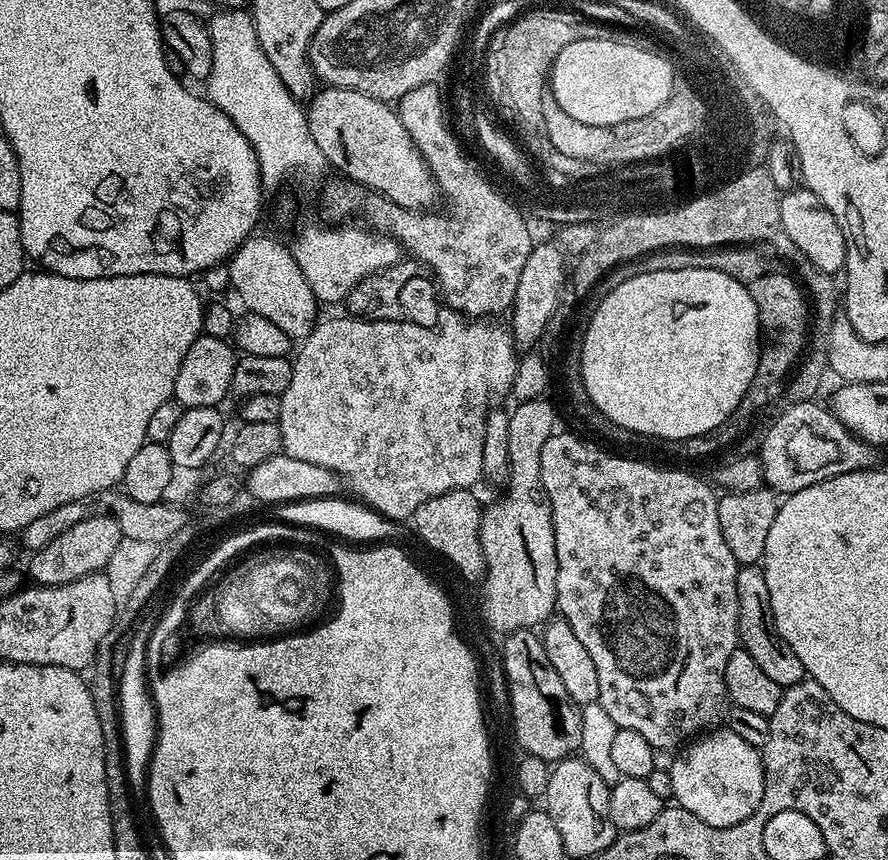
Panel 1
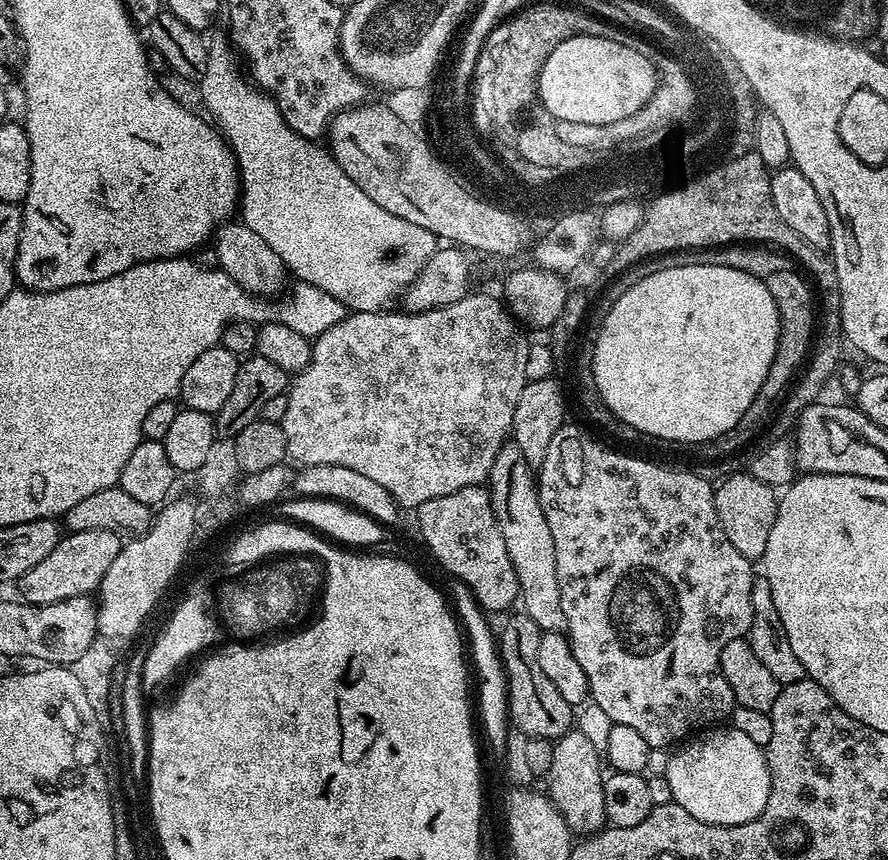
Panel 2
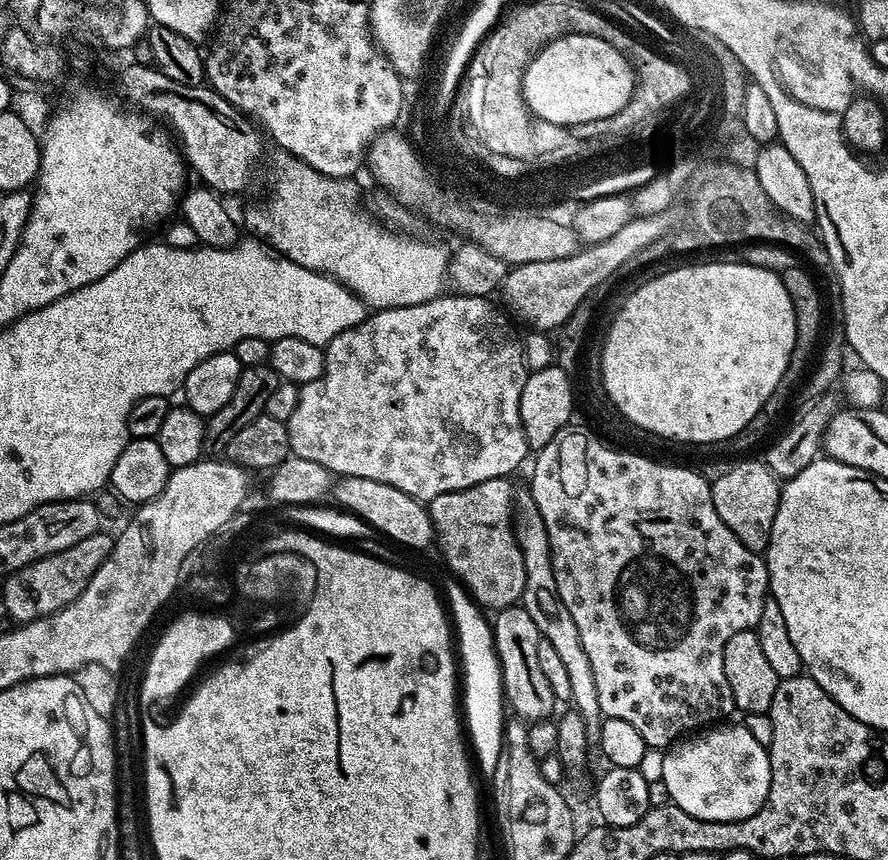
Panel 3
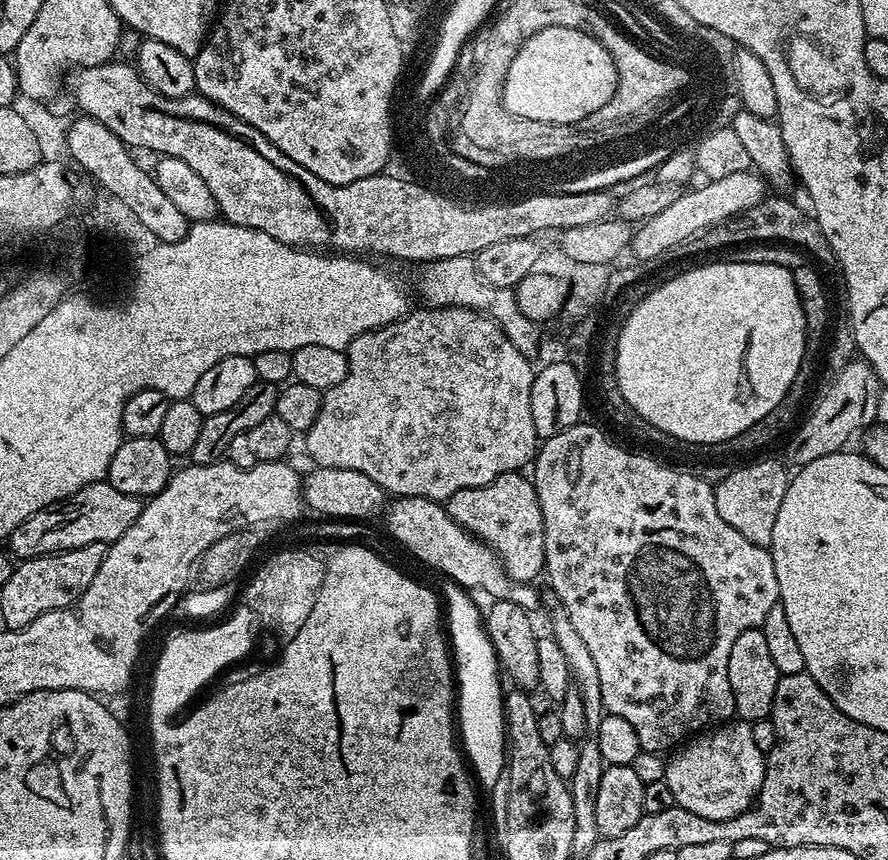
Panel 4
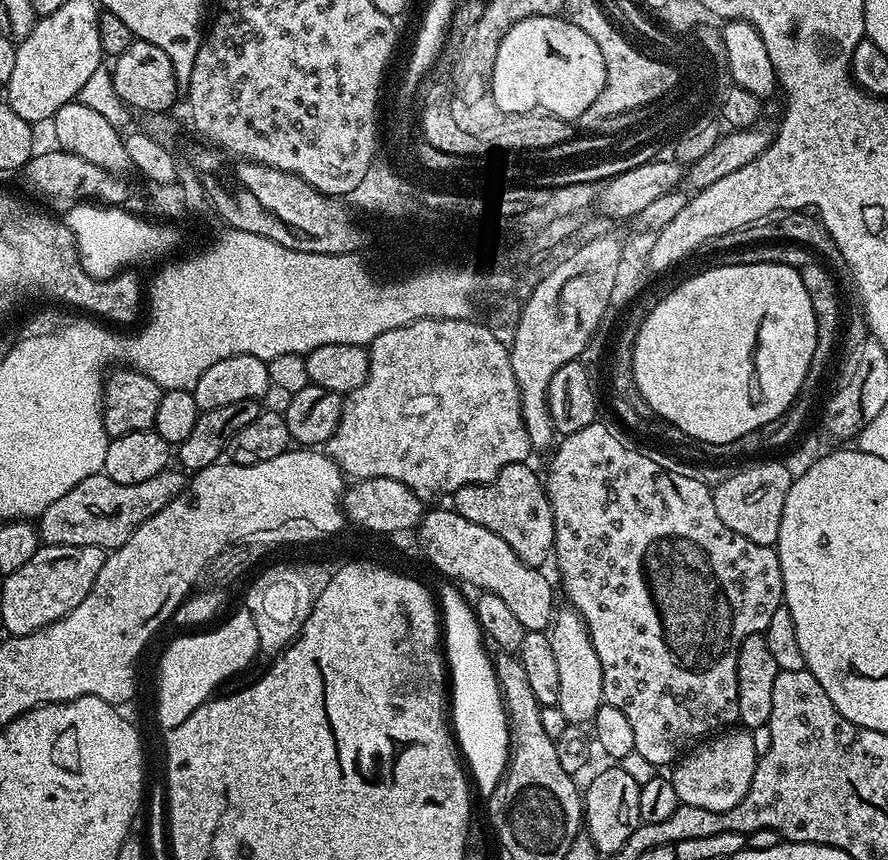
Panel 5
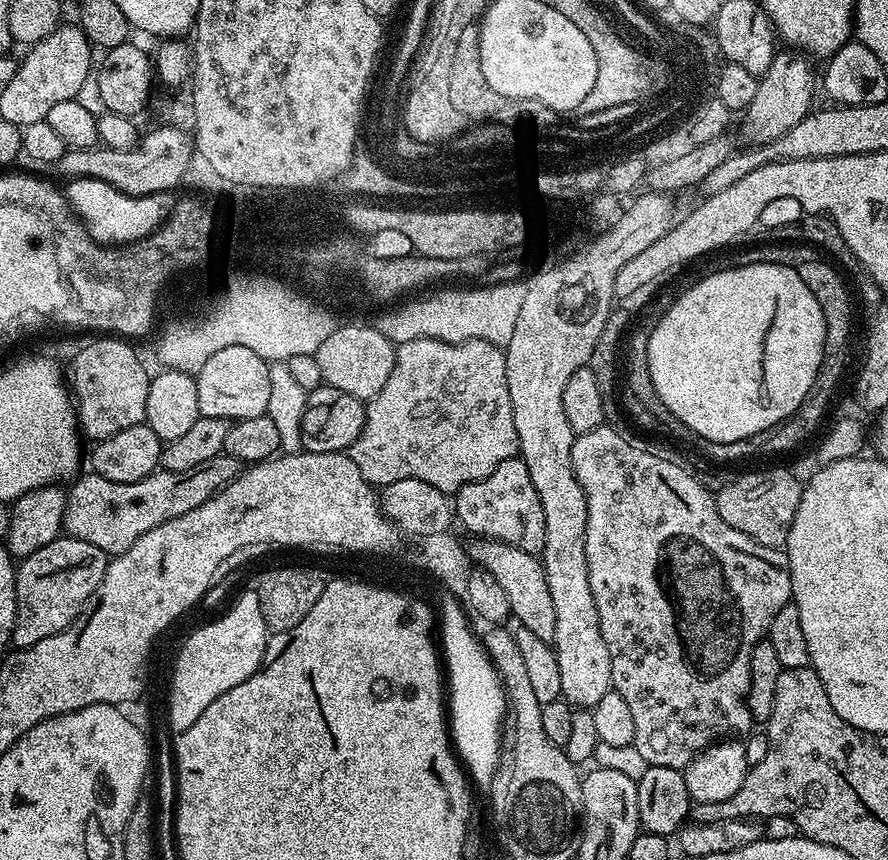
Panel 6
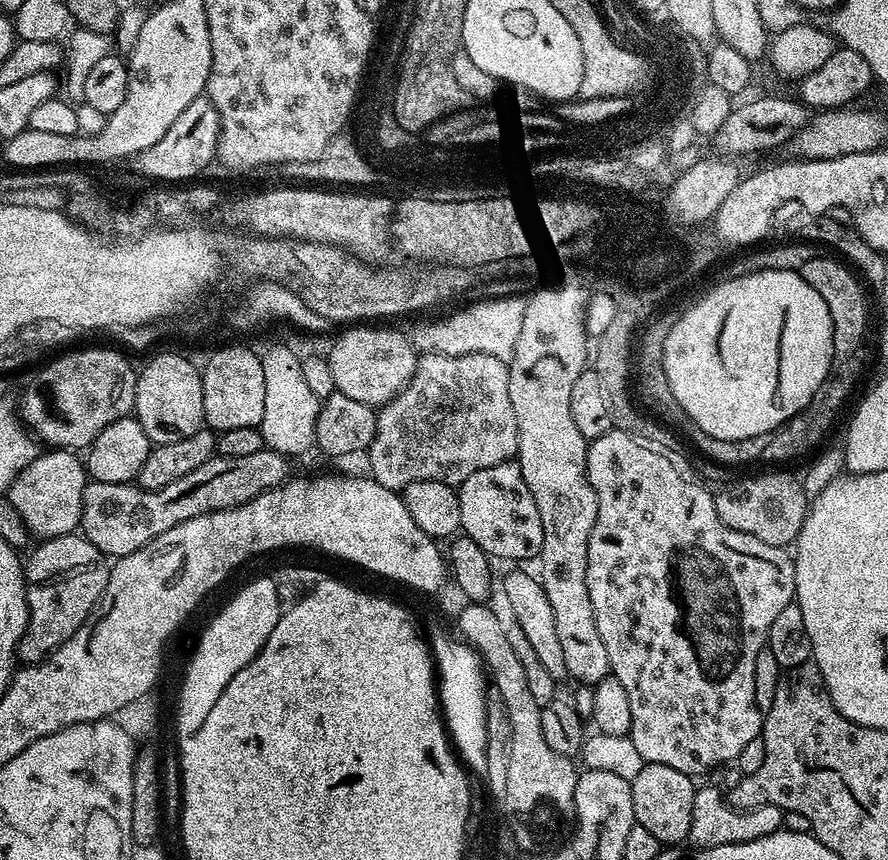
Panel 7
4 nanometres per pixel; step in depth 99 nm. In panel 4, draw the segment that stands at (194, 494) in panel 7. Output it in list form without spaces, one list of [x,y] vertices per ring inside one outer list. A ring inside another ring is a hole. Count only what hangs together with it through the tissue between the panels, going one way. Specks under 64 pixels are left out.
[[[107,479],[78,490],[75,499],[80,500],[80,504],[72,504],[76,502],[53,504],[38,514],[30,514],[30,518],[26,518],[22,526],[12,531],[10,545],[12,544],[11,551],[17,561],[74,550],[78,546],[113,544],[115,540],[122,538],[122,534],[126,534],[126,530],[130,530],[130,526],[136,524],[142,507],[141,497],[114,490],[114,486],[110,486]]]

